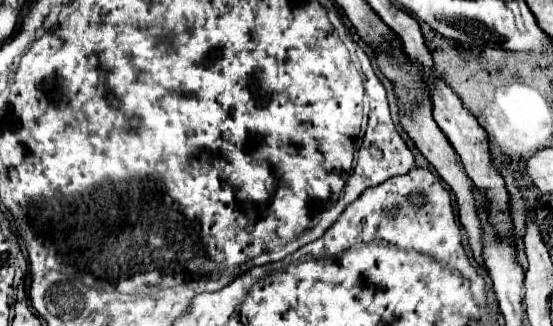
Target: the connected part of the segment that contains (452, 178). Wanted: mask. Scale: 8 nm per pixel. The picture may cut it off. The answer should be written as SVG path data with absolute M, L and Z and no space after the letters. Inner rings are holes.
M425 103L423 107L415 107L413 111L409 111L405 117L401 117L401 125L407 131L407 135L415 141L417 149L423 153L423 157L427 157L427 161L437 169L439 177L443 181L447 181L447 185L453 189L453 193L457 195L457 203L459 203L459 217L463 227L467 229L469 235L469 245L473 249L473 257L479 265L483 265L483 257L481 257L481 223L479 223L479 215L475 209L475 195L471 193L471 181L467 177L467 173L459 167L457 159L455 159L455 149L451 147L451 143L447 141L447 137L443 135L443 131L437 127L433 115L431 115L431 107Z

